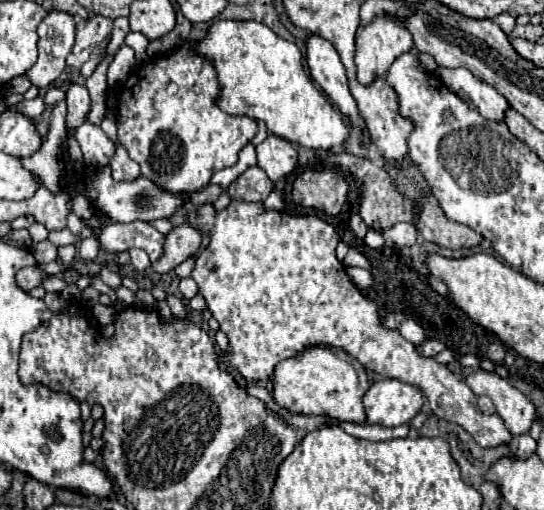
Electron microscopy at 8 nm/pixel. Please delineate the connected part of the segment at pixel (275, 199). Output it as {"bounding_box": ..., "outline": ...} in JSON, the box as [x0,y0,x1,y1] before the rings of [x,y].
{"bounding_box":[263,190,285,210],"outline":[[[273,190],[263,204],[265,204],[265,208],[269,208],[269,210],[283,210],[285,200],[283,200],[283,194],[281,194],[279,190]]]}

